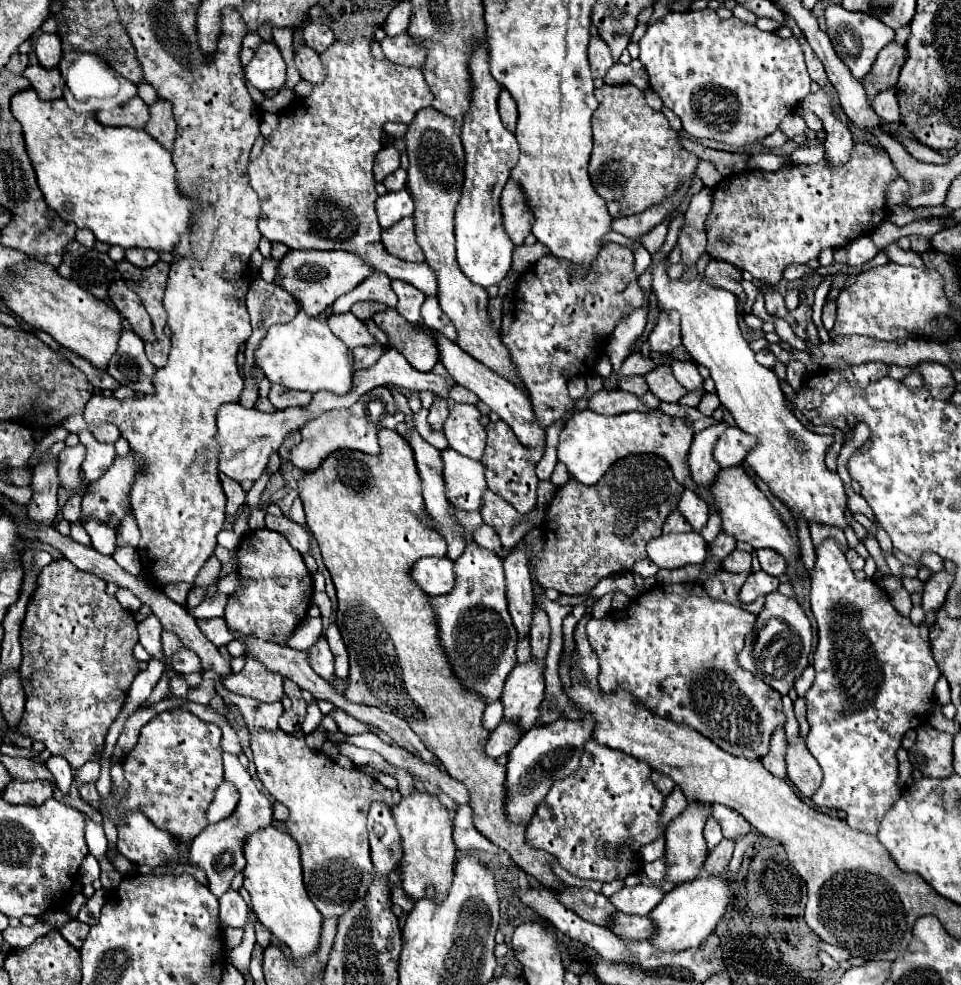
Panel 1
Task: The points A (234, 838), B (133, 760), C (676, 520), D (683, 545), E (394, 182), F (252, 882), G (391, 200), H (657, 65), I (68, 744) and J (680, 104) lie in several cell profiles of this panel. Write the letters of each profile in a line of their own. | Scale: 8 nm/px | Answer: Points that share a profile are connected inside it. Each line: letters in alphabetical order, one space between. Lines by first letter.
A
B
C
D
E
F
G
H J
I

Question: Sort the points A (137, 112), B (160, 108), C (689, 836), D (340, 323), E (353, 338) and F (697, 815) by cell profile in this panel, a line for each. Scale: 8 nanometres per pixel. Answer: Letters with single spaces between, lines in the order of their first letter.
A
B
C F
D E

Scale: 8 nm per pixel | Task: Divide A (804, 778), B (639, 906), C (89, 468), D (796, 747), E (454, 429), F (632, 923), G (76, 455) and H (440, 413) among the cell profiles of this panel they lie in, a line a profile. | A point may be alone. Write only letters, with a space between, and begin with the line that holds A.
A D
B
C
E
F
G
H

